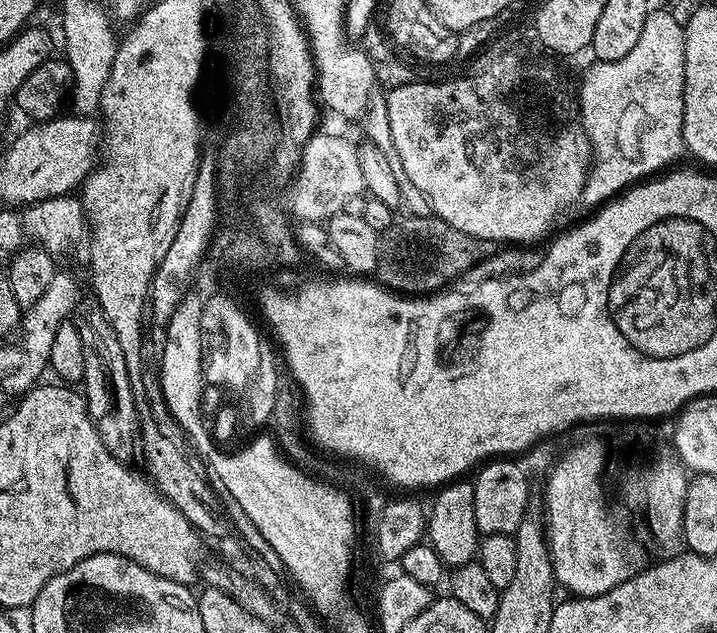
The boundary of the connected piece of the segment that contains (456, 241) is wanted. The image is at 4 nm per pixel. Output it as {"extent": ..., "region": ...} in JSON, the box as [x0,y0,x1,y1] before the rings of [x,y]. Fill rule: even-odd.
{"extent":[375,215,498,294],"region":[[[405,215],[382,233],[376,245],[375,279],[397,294],[435,294],[455,285],[466,270],[498,251],[497,241],[479,240],[454,230],[439,216]]]}

